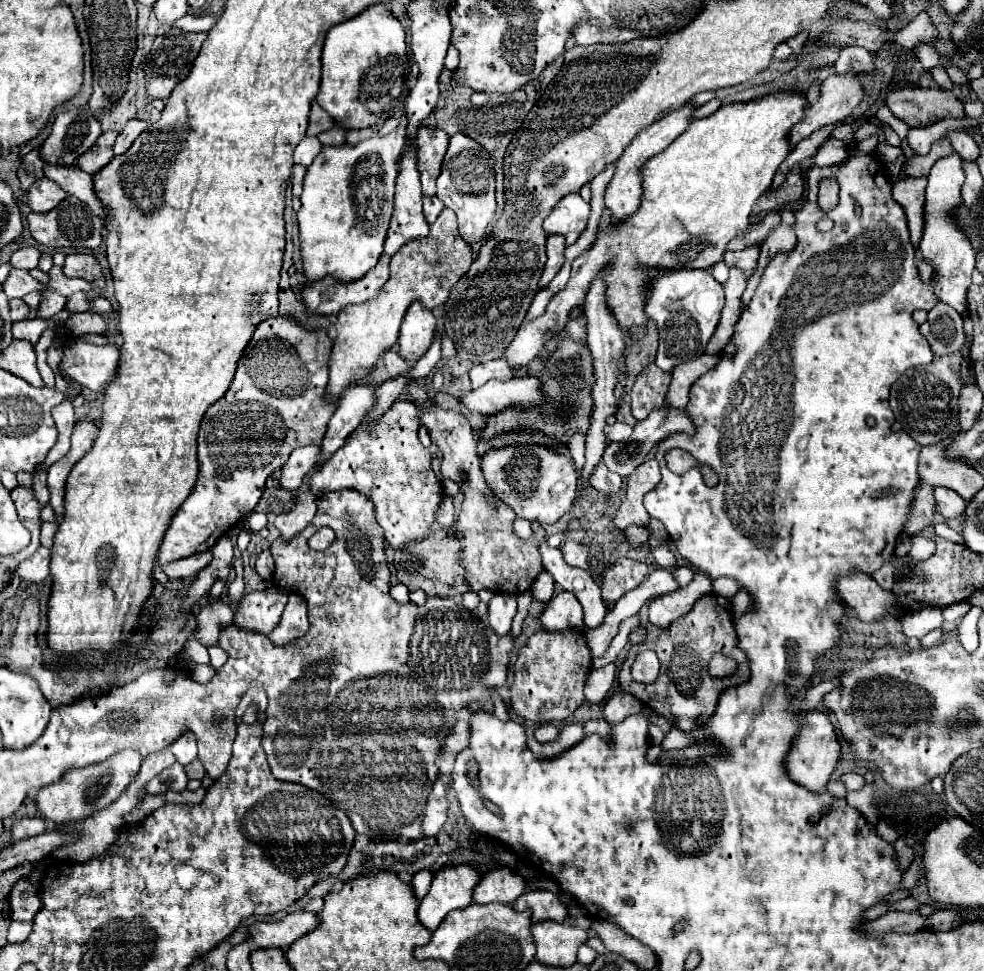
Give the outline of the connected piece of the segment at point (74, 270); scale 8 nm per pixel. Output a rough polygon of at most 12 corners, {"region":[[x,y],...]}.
{"region":[[69,254],[63,274],[105,288],[101,264],[93,254]]}

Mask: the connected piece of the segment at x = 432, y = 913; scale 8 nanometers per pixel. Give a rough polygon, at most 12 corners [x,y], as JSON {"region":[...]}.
{"region":[[467,864],[437,870],[419,902],[419,922],[435,930],[473,902],[481,874]]}

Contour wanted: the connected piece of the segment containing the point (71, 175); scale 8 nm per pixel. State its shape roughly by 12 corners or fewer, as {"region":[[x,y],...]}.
{"region":[[49,166],[45,176],[89,204],[105,210],[93,192],[93,180],[77,166]]}

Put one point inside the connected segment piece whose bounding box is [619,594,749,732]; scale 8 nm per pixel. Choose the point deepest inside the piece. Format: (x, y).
(685, 694)

